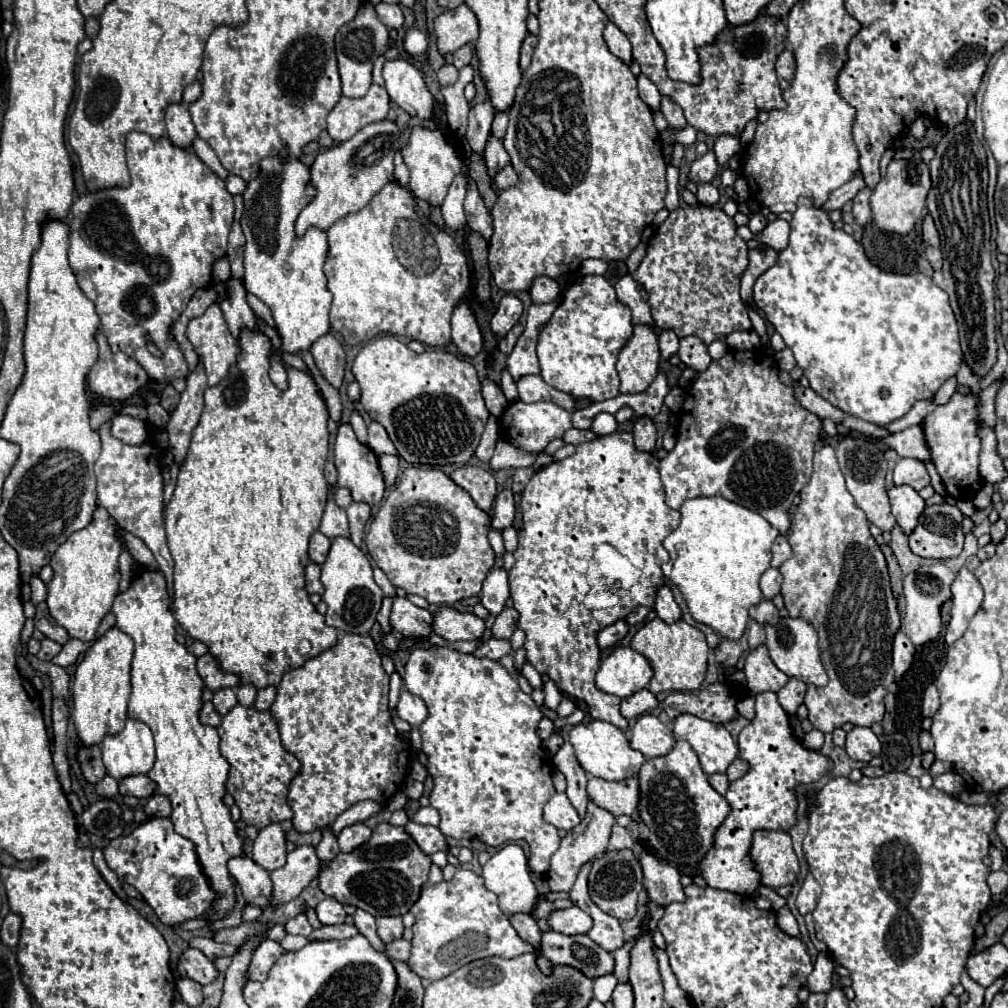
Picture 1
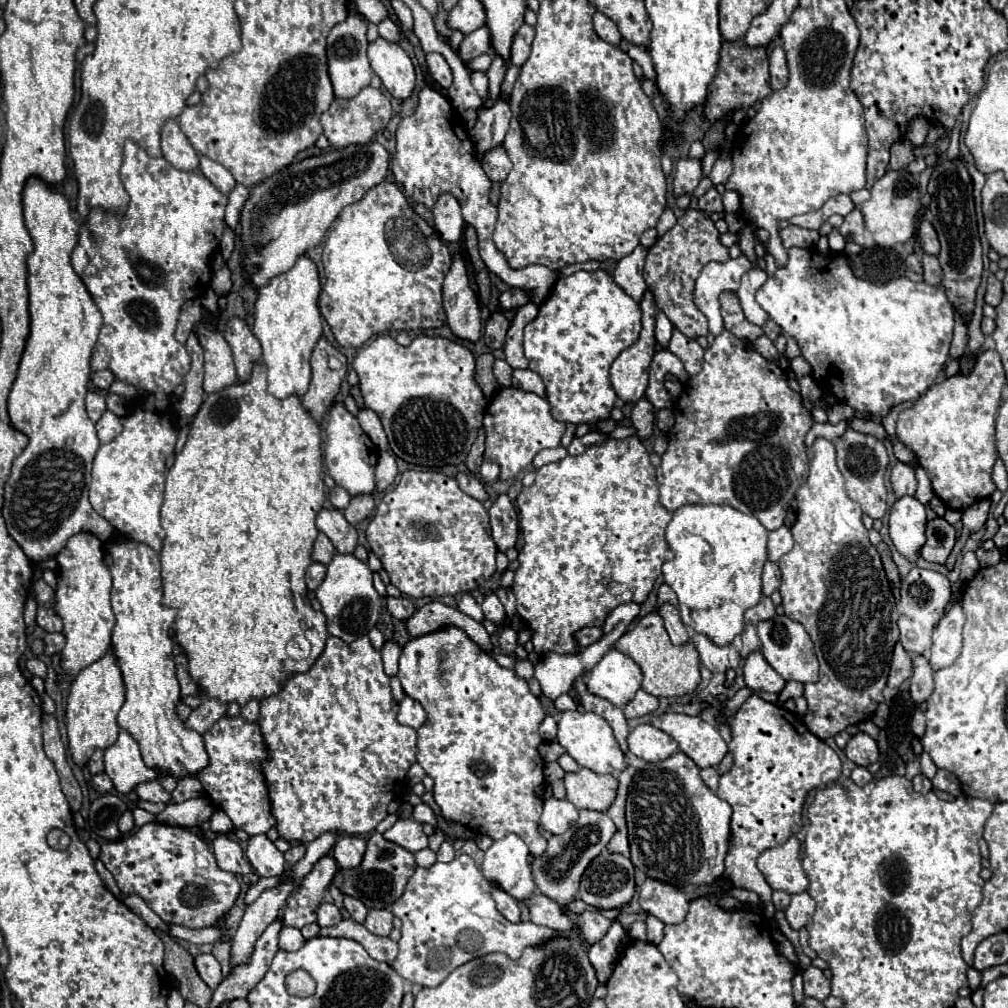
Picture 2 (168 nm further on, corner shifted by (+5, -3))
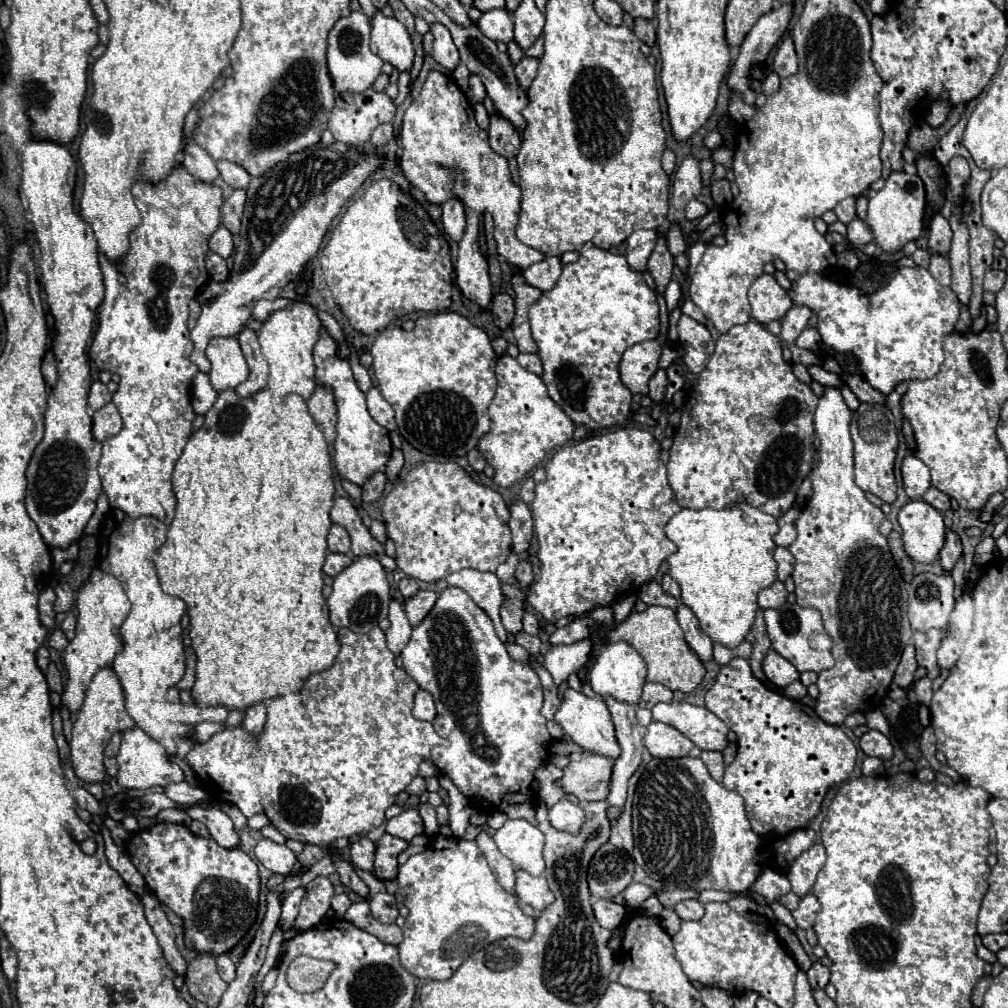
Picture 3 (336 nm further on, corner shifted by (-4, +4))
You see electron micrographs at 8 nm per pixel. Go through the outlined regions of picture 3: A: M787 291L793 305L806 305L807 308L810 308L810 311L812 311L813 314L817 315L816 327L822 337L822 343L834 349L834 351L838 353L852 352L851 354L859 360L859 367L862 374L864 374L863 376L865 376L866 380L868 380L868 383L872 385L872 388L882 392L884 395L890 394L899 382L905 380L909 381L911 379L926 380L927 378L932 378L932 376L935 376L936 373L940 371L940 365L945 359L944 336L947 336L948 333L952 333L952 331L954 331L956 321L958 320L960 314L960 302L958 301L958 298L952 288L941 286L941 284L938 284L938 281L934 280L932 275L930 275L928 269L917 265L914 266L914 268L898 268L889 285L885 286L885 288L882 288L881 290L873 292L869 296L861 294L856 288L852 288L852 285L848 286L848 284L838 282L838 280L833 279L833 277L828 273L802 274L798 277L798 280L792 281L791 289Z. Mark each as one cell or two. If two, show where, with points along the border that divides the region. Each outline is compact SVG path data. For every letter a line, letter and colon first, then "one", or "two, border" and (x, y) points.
A: one

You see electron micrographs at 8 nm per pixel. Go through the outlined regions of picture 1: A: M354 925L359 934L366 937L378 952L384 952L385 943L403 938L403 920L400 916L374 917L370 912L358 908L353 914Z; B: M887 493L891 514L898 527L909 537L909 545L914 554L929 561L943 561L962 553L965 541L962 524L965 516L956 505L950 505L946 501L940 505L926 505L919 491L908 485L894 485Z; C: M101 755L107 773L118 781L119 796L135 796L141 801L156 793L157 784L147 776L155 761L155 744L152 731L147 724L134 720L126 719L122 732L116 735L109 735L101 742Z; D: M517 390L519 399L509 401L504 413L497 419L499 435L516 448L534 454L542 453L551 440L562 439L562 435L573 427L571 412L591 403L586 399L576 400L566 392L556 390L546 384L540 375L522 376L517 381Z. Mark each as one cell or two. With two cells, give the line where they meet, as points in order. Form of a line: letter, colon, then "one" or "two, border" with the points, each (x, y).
A: two, border (375, 917), (377, 935), (385, 942)
B: two, border (926, 505), (917, 521), (909, 536)
C: two, border (146, 775), (144, 773), (137, 773), (135, 775), (128, 775), (119, 781)
D: two, border (518, 399), (527, 402), (545, 399), (553, 401), (570, 412)

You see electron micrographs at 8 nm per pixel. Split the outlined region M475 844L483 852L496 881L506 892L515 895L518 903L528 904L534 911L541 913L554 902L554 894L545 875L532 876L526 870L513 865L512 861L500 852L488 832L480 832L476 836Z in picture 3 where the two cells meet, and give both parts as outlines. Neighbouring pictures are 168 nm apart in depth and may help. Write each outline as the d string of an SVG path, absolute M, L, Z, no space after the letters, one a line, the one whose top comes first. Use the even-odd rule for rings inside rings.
M480 832L476 836L475 844L483 852L490 869L496 877L496 881L500 883L500 886L515 895L514 886L516 883L516 875L514 873L514 867L512 861L507 856L504 856L498 849L494 840L488 832Z
M513 865L513 867L516 875L514 891L518 903L528 904L534 908L534 911L541 913L554 902L554 894L551 892L544 874L532 876L517 865Z

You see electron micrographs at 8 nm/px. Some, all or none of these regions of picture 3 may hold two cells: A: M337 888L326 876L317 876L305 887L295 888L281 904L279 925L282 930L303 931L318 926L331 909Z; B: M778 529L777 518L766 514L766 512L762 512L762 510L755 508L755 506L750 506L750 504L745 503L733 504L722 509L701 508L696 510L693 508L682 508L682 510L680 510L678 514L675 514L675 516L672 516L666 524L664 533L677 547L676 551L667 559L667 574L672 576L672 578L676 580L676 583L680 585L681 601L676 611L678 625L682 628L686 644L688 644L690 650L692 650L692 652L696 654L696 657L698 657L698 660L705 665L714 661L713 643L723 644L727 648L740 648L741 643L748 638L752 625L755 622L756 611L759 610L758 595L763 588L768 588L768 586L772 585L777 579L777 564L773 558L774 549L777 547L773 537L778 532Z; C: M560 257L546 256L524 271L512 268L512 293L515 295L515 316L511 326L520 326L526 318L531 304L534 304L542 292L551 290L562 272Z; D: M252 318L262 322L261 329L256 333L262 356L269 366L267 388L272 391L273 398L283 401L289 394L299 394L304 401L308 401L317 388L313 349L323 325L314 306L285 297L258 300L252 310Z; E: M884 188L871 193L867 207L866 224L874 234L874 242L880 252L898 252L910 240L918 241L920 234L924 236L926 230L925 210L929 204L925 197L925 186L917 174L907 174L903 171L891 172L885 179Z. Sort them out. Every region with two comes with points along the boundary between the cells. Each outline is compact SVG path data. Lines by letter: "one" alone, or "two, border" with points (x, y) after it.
A: two, border (305, 887), (305, 893), (299, 902), (297, 914), (291, 928)
B: two, border (680, 603), (683, 603), (694, 614), (701, 630), (713, 642)
C: two, border (523, 271), (522, 275), (525, 281), (542, 291)
D: two, border (293, 303), (274, 311), (262, 323)
E: one

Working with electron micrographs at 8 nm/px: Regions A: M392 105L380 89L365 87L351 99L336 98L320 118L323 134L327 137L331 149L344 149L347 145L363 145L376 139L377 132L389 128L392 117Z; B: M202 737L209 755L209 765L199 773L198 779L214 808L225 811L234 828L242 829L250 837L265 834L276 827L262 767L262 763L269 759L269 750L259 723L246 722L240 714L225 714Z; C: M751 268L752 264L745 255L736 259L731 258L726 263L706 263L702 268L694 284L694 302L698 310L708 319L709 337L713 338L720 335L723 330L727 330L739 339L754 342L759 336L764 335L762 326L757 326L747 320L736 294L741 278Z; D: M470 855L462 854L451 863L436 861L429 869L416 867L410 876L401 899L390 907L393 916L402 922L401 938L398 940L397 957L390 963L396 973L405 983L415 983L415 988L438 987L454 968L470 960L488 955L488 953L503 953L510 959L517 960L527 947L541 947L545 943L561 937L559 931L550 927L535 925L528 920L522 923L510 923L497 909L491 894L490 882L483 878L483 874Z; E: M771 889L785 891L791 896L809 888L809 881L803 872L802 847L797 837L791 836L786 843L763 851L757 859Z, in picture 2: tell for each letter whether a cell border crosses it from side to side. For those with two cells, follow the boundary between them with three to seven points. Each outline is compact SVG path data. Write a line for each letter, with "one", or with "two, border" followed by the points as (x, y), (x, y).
A: one
B: one
C: two, border (735, 292), (733, 290), (725, 290), (719, 296), (719, 309), (724, 329)
D: one
E: one

